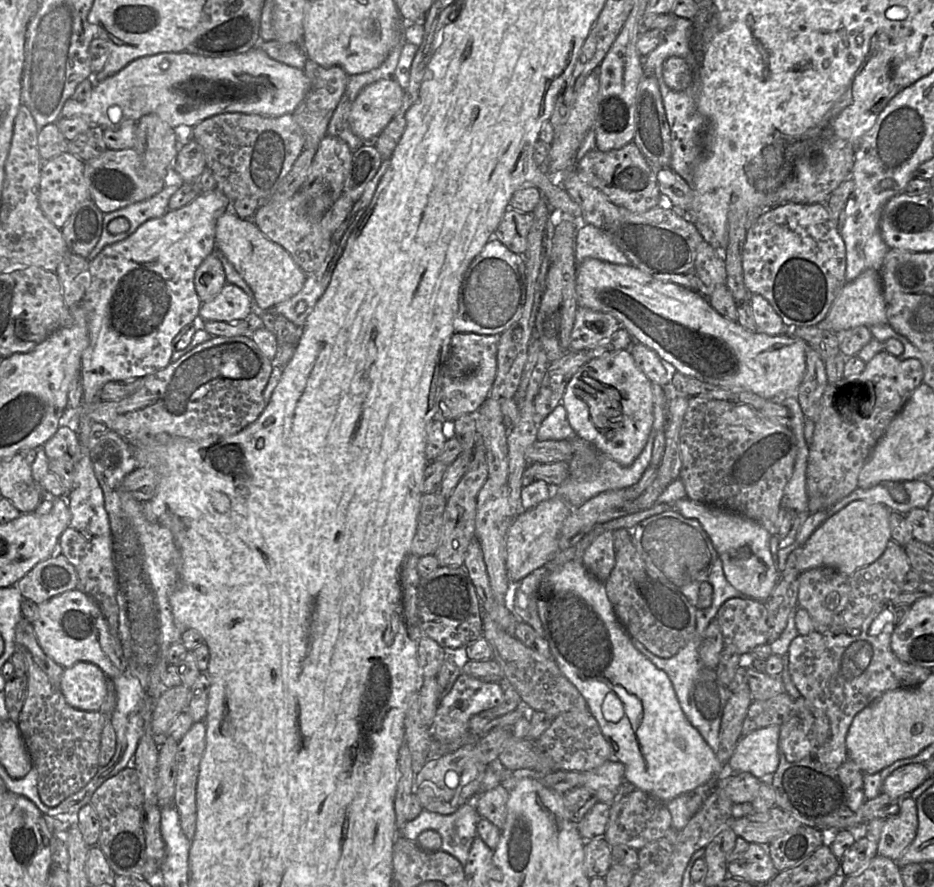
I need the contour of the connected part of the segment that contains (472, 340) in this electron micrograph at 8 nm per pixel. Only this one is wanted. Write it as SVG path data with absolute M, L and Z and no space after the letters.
M454 333L441 375L440 400L434 421L449 425L456 418L475 415L490 396L497 371L497 347L500 334Z

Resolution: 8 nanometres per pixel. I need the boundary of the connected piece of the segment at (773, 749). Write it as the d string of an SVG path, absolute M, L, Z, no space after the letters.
M771 725L742 736L726 771L749 772L758 779L772 775L780 762L779 734L780 726Z

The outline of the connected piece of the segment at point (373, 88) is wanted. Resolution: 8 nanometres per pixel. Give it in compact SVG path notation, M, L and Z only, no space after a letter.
M381 79L365 86L352 103L348 122L352 132L364 144L376 137L400 109L404 90L393 79Z

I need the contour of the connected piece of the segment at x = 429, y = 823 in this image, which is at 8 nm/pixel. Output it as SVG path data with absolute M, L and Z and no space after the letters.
M473 803L464 804L449 815L423 809L415 819L404 824L397 836L416 842L421 832L435 830L442 839L440 850L452 855L464 866L477 837L477 822L481 818Z

